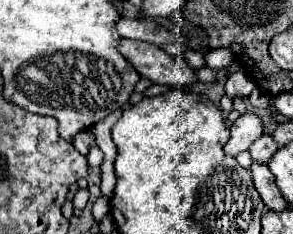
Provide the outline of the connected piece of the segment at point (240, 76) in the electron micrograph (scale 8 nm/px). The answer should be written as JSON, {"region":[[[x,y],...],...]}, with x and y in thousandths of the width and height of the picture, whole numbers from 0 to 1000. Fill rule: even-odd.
{"region":[[[812,308],[775,333],[765,385],[768,402],[788,419],[846,415],[870,372],[877,363],[850,321],[836,316],[836,308]]]}

